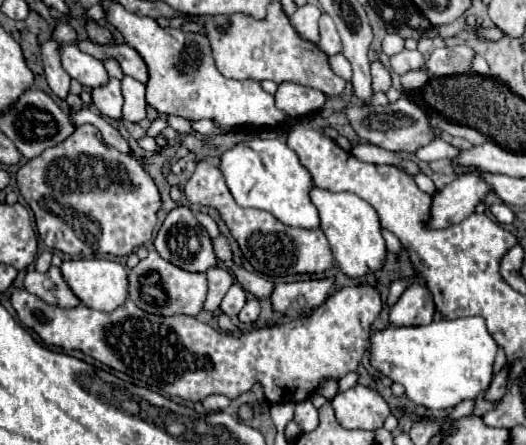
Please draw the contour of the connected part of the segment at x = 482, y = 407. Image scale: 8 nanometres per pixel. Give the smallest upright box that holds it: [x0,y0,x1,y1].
[471,397,497,417]

